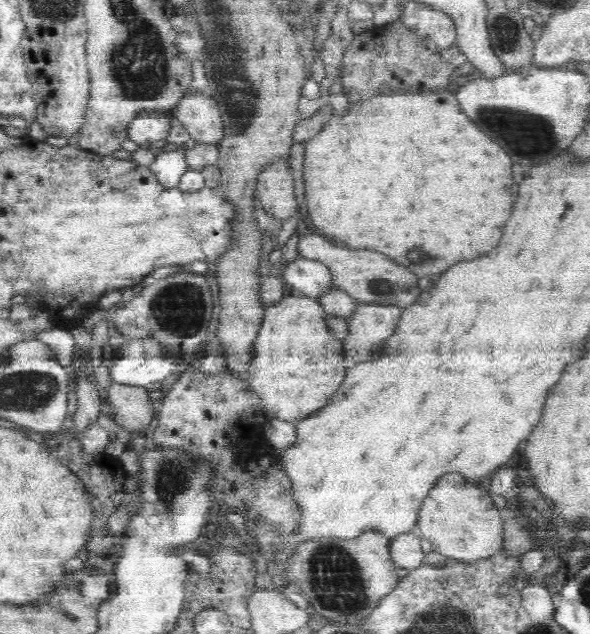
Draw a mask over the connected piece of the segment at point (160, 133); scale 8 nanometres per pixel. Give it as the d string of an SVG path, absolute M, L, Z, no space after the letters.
M173 110L143 112L130 123L130 139L148 147L148 144L168 137L174 119Z

